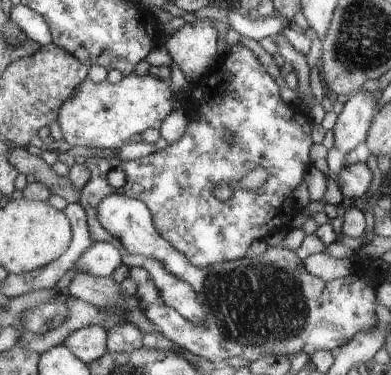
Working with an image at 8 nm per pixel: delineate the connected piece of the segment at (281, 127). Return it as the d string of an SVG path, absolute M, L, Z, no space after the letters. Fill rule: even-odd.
M240 43L234 44L234 46L232 46L224 56L222 56L222 59L216 67L213 68L207 75L202 76L202 79L192 82L190 90L191 96L189 107L191 109L191 116L186 134L184 134L178 142L170 143L166 149L160 150L159 152L154 152L154 154L150 154L150 156L144 156L143 158L138 158L136 160L120 160L120 158L87 158L84 166L90 168L92 178L90 182L88 182L88 184L81 189L80 204L82 208L86 210L86 223L88 224L88 228L90 228L90 236L94 238L94 241L108 242L108 244L116 246L116 248L120 250L122 264L125 264L131 268L139 267L144 268L144 270L148 270L148 274L154 278L154 284L156 284L159 295L164 302L166 302L170 308L174 308L174 310L180 312L184 318L188 318L190 322L194 322L196 326L204 326L204 322L206 322L207 318L207 310L204 310L204 306L202 306L202 302L200 302L200 298L198 298L198 294L196 294L196 290L194 290L191 284L188 284L188 282L185 282L182 278L178 278L178 276L168 272L160 260L150 258L150 256L144 256L144 254L132 254L132 252L128 252L117 237L110 235L110 232L104 229L104 226L101 224L101 218L97 215L98 208L101 207L101 204L106 197L117 193L126 194L126 196L130 196L130 198L142 200L142 202L150 208L150 212L153 213L154 225L158 230L158 233L162 237L165 237L166 240L174 246L174 249L177 249L179 252L182 252L184 256L188 257L191 264L194 264L194 266L198 266L199 268L210 267L212 264L226 262L226 260L232 261L242 259L244 256L251 255L250 246L252 246L254 242L261 240L264 241L265 238L268 238L268 236L279 229L288 231L291 221L297 216L298 206L296 200L294 199L294 190L302 184L302 181L304 181L304 176L308 173L310 168L310 150L312 150L312 146L314 146L311 136L313 122L309 118L307 112L298 109L294 105L286 104L286 102L280 98L280 86L278 86L278 82L276 82L276 80L268 74L268 70L264 68L264 64L262 64L262 62L260 62L260 58L256 56L256 52L254 52L254 50L250 50L248 46L242 46ZM258 166L262 166L262 168L266 168L266 170L270 172L270 180L266 182L266 186L264 186L260 192L252 192L252 190L235 188L232 192L232 196L230 196L230 198L225 202L220 202L220 200L214 196L214 185L216 183L219 183L220 181L226 181L227 183L236 181L239 182L242 178L244 178L244 176L246 176L246 174L248 174L248 172L252 172L252 170L254 170L254 168L258 168ZM116 168L120 168L124 174L126 174L126 184L124 184L121 189L116 189L110 186L110 184L108 184L108 178L106 178L107 174Z

